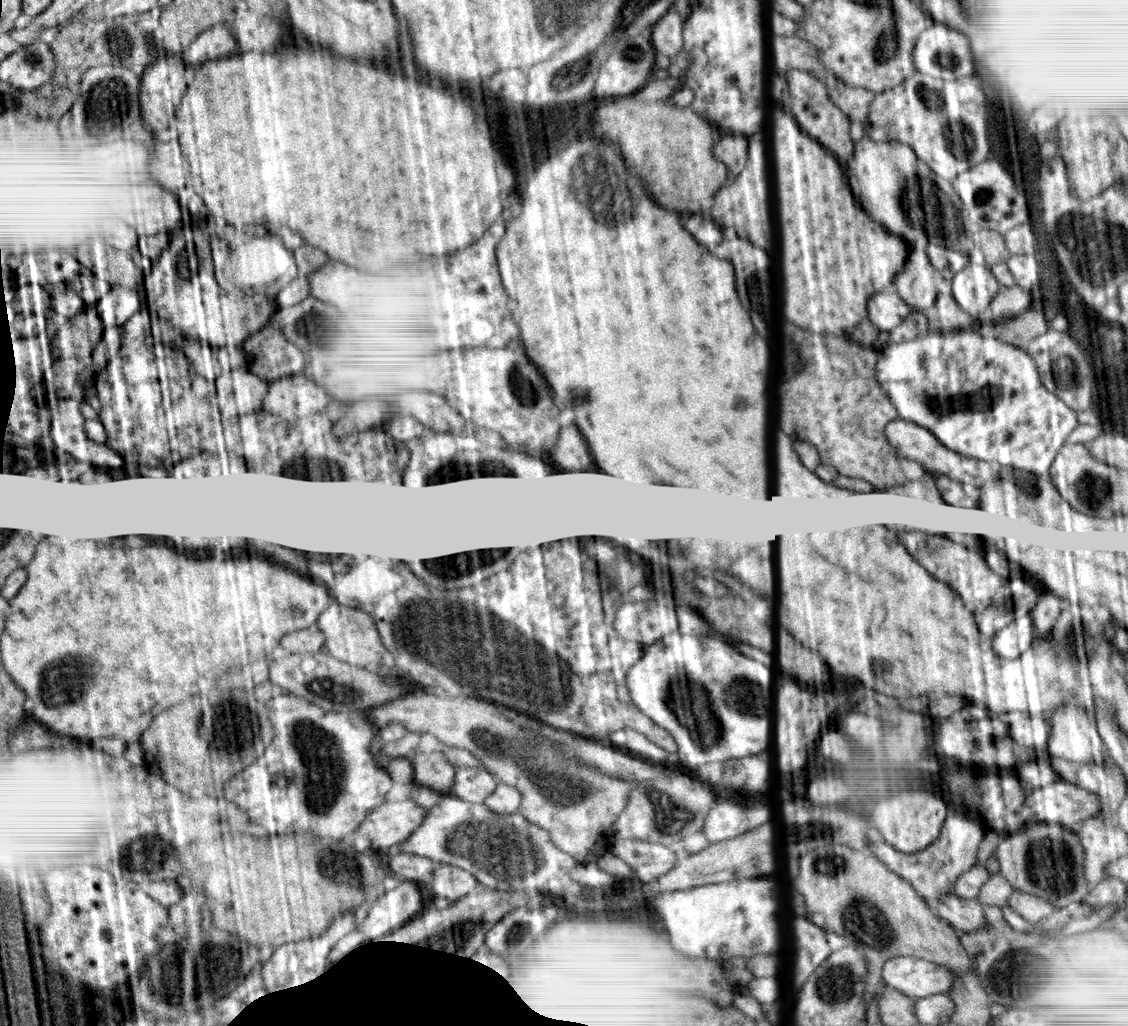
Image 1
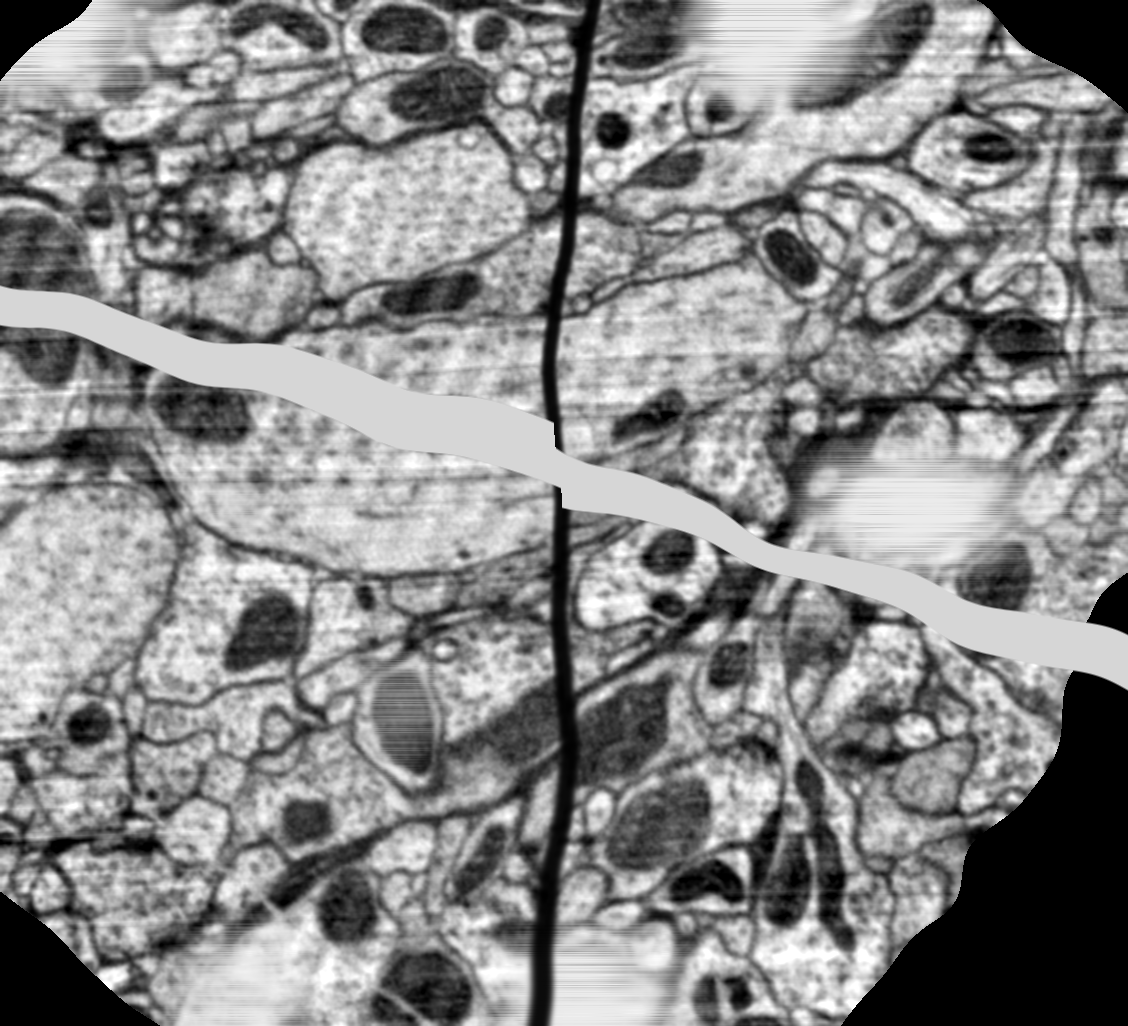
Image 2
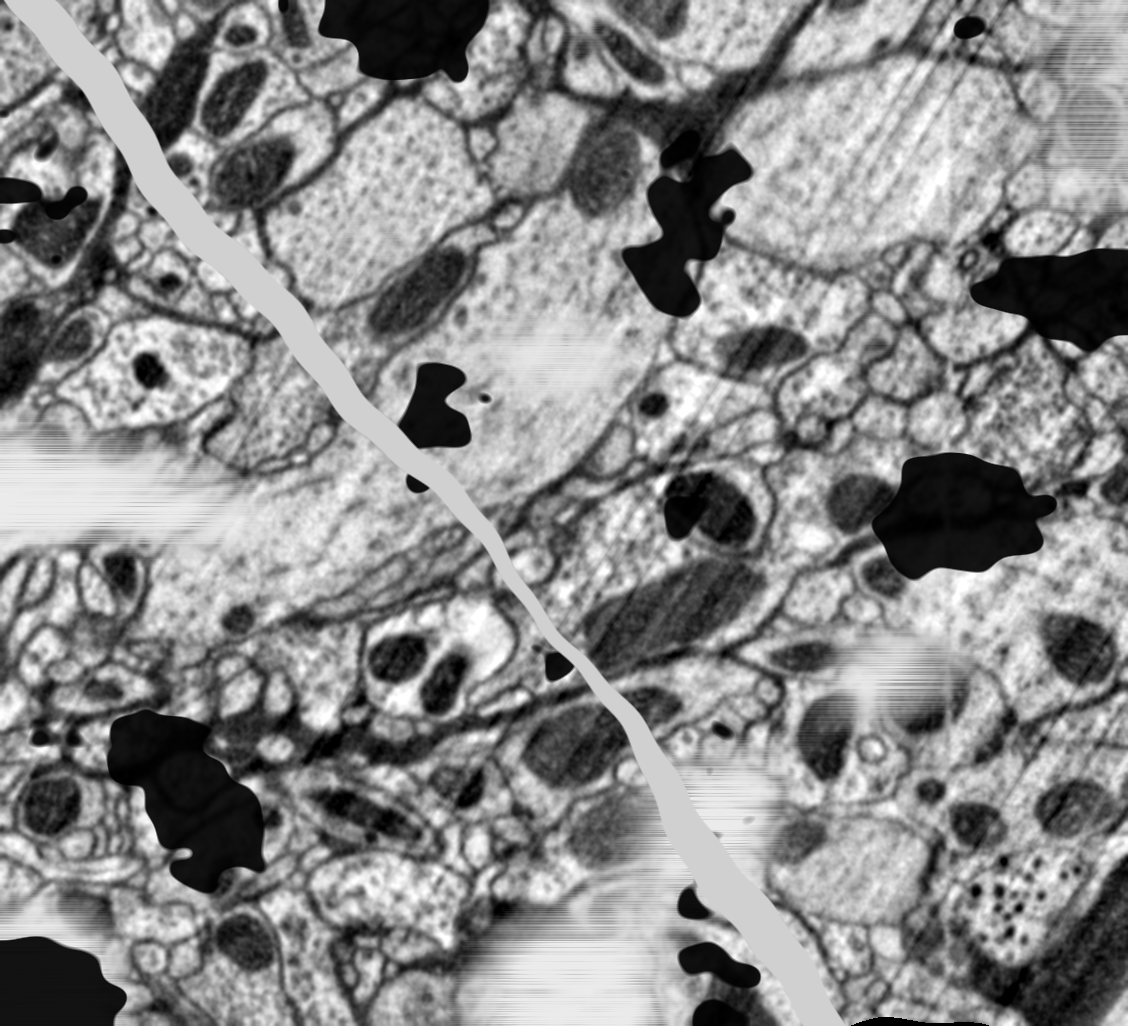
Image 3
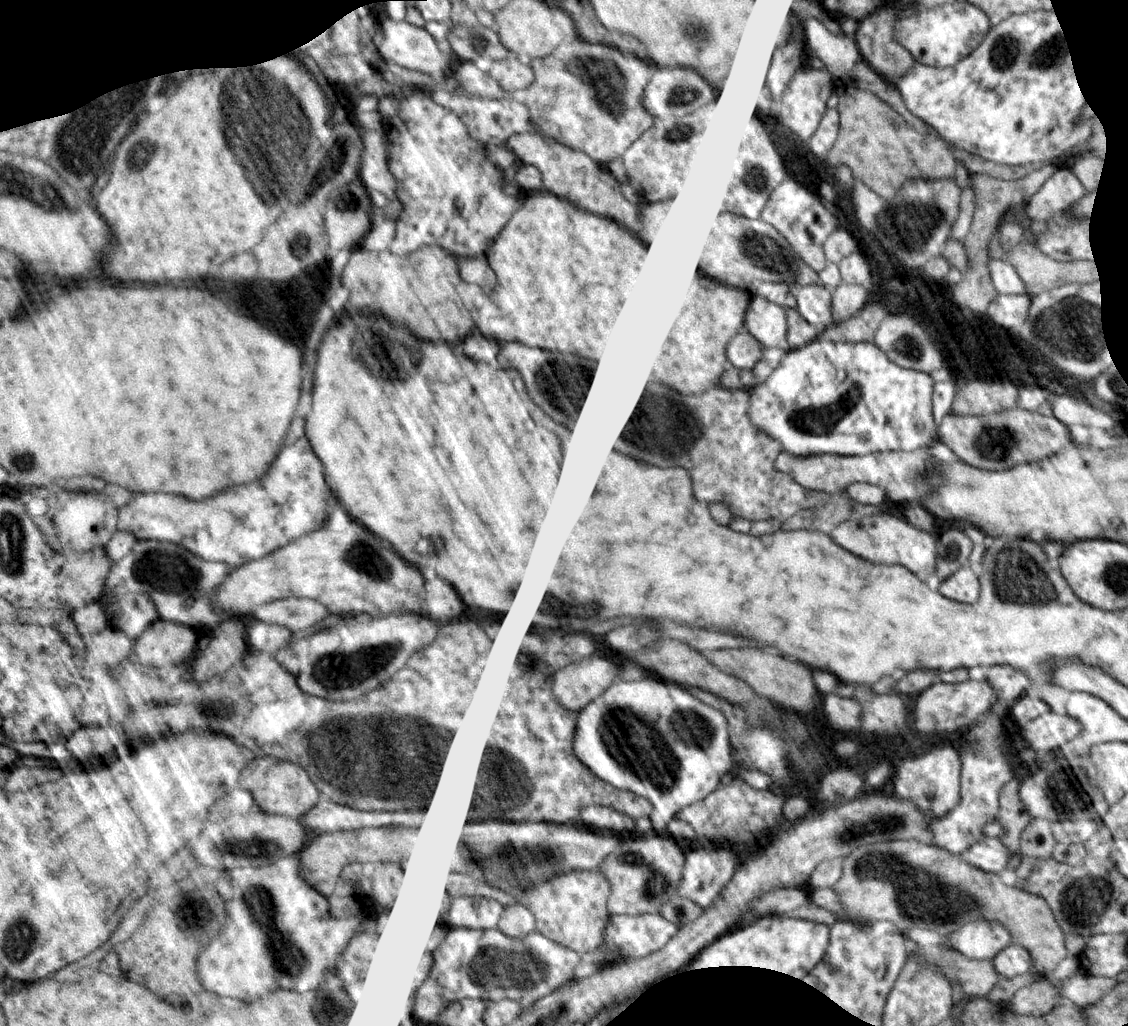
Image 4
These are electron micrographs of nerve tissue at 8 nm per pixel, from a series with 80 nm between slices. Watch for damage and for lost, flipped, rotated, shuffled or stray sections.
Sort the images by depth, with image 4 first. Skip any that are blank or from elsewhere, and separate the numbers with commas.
4, 1, 3, 2

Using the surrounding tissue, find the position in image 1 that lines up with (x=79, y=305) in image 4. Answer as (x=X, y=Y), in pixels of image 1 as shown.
(x=330, y=71)

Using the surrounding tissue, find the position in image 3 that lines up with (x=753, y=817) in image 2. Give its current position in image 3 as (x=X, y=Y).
(x=541, y=895)

